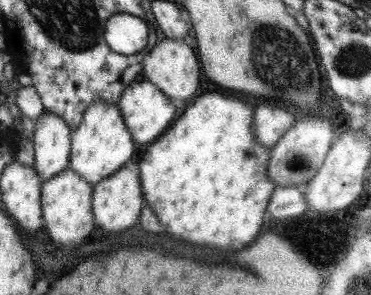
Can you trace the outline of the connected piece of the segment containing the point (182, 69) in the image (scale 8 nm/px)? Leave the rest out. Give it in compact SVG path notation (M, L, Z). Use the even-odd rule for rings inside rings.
M165 37L158 42L149 54L145 55L143 63L143 80L152 82L169 98L169 100L189 100L199 88L199 80L203 78L202 66L197 51L190 41L170 39Z

